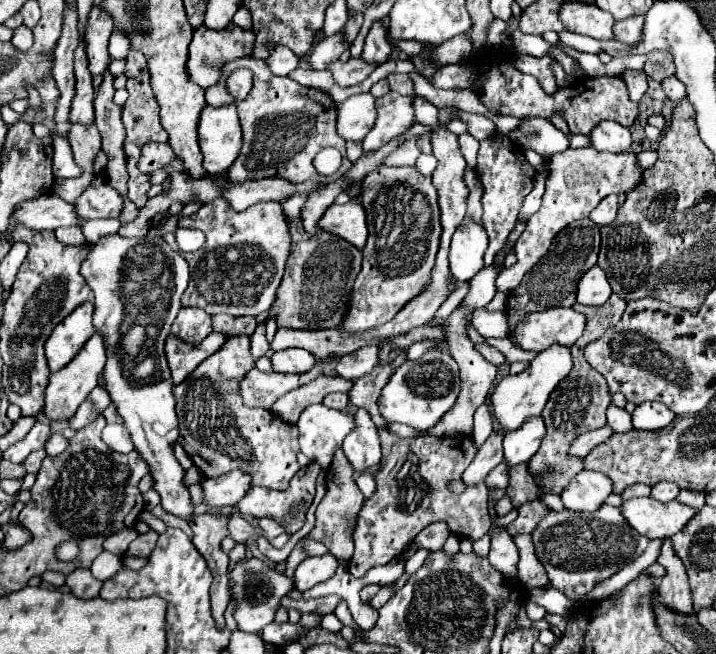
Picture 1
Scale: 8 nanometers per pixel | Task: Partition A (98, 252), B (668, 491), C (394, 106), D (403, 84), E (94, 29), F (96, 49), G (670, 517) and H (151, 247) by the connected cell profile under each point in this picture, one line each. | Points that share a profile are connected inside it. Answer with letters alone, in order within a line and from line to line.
A H
B
C
D
E F
G

